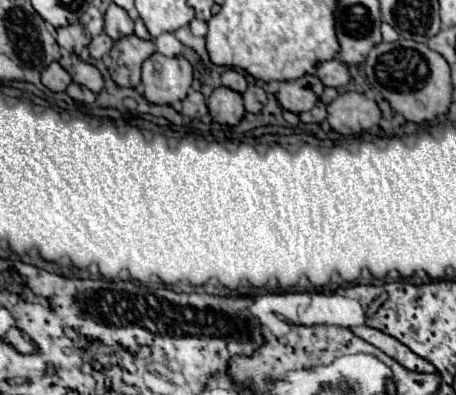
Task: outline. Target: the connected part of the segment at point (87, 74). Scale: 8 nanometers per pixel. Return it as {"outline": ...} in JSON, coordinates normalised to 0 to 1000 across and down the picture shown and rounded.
{"outline":[[[162,157],[149,182],[154,182],[154,192],[158,192],[158,203],[167,213],[189,218],[206,238],[215,238],[224,228],[224,218],[228,218],[228,197],[224,197],[219,177],[211,167],[193,162],[193,157]]]}

